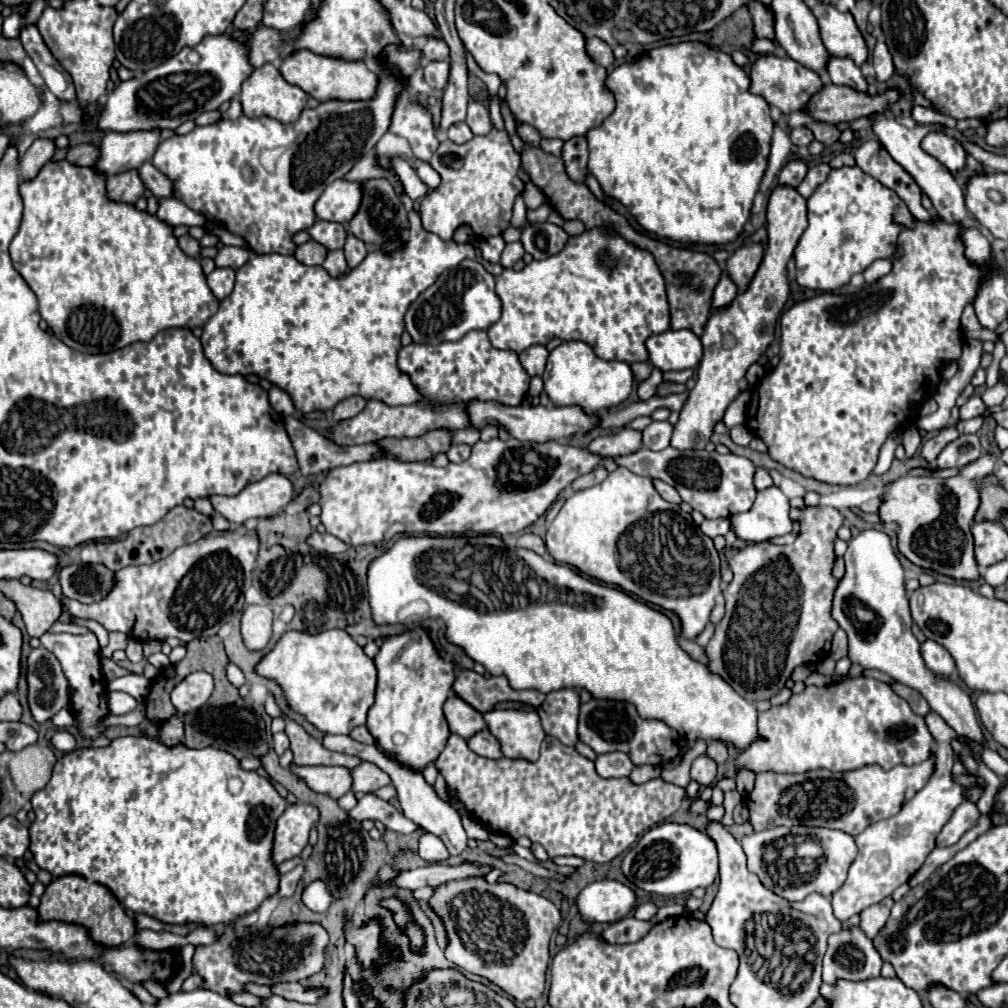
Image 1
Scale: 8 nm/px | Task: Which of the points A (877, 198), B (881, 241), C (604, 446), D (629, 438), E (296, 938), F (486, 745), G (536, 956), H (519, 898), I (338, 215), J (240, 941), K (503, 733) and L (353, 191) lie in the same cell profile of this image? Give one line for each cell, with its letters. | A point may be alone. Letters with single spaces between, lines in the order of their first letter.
A B
C D
E J
F
G H
I L
K

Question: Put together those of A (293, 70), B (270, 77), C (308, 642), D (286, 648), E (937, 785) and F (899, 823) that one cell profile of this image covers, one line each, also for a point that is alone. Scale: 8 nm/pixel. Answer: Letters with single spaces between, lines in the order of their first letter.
A
B
C D
E F

